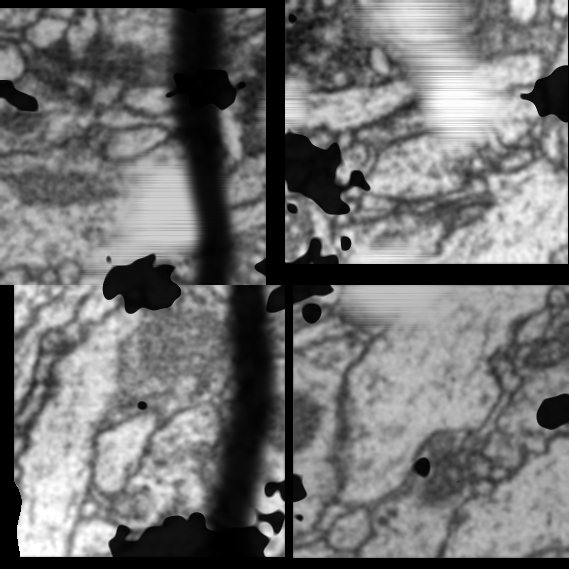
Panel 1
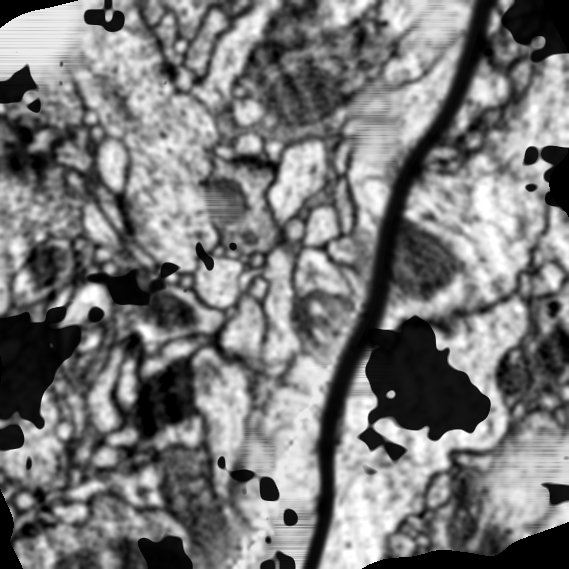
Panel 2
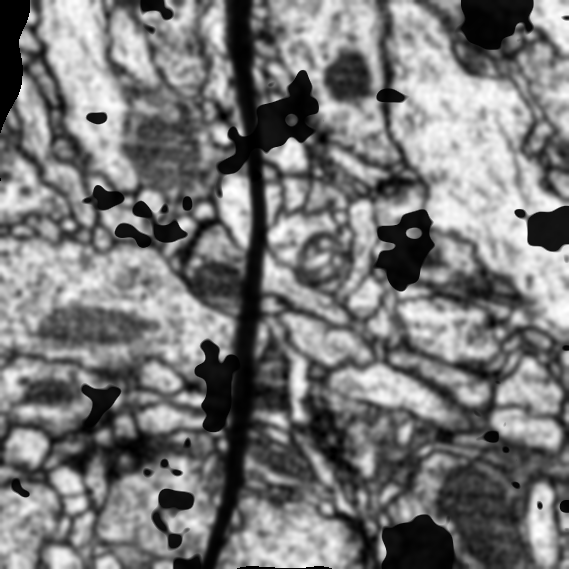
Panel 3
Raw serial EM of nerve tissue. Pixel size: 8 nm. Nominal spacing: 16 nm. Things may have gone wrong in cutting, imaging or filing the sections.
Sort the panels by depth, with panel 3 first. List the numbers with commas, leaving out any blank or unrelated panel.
3, 1, 2

